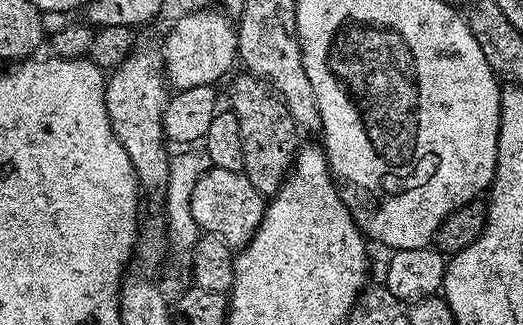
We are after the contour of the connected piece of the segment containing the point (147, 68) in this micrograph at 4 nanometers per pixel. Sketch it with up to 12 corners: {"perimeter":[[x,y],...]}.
{"perimeter":[[132,51],[106,77],[113,134],[144,189],[171,169],[160,53]]}

